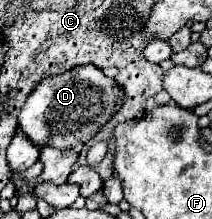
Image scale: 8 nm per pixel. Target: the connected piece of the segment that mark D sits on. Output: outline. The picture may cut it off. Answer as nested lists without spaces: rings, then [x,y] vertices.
[[[90,64],[74,66],[64,74],[42,80],[26,98],[26,104],[18,114],[18,122],[20,130],[40,148],[80,148],[90,138],[94,138],[98,130],[120,110],[122,102],[124,90],[114,78],[108,78],[100,68]]]

